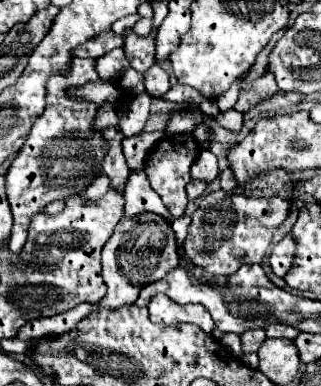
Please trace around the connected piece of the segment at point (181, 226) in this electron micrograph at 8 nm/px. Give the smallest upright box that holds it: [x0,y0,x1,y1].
[173,215,191,247]

